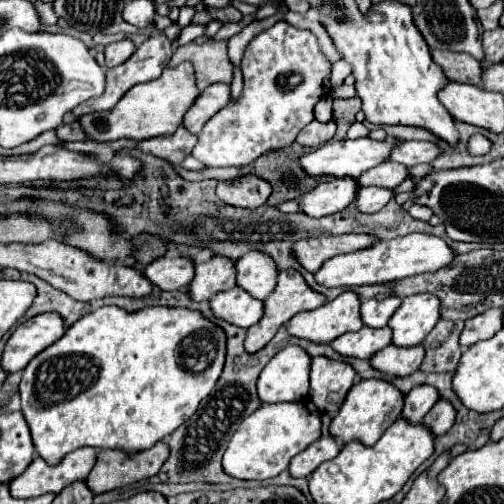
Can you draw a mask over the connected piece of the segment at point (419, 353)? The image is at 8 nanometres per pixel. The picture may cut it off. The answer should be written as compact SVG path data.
M387 345L371 357L371 365L389 375L409 375L419 369L423 361L423 345L415 347L395 347Z

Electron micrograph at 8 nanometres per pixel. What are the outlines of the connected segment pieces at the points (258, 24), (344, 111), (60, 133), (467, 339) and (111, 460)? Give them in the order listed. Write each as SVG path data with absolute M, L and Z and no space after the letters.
M277 13L277 15L273 15L273 17L267 17L267 19L261 19L261 21L253 21L253 23L249 23L243 31L239 31L237 35L233 35L233 37L229 39L229 57L231 57L231 61L233 61L235 65L239 65L247 43L249 43L257 33L261 33L263 29L271 27L273 23L277 23L277 21L281 21L281 19L283 19L283 15Z
M333 99L333 115L337 121L337 133L331 141L343 141L347 137L349 127L355 123L355 113L359 111L359 99Z
M75 121L71 125L63 123L59 129L55 129L55 133L57 133L57 139L61 139L61 141L83 141L85 139L81 125Z
M495 307L491 311L485 311L483 315L477 315L469 321L465 321L465 329L461 333L461 345L471 347L477 341L493 337L503 327L503 309Z
M155 443L143 455L123 455L123 451L103 449L97 453L97 463L87 477L87 485L93 493L105 493L153 477L167 461L169 451L167 443Z

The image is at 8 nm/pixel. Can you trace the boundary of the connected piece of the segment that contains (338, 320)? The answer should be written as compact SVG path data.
M343 291L337 299L311 309L297 313L289 323L289 335L309 339L315 343L331 343L347 331L359 331L363 319L359 315L359 295L353 291Z

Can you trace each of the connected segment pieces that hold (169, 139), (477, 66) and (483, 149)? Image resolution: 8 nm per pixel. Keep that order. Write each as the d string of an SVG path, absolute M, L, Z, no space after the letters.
M179 127L173 135L139 141L137 149L141 153L151 153L151 155L167 159L171 163L181 163L191 153L195 143L197 143L197 135L189 133L185 127Z
M431 51L433 61L443 69L449 81L459 81L459 83L471 83L471 85L481 85L481 63L473 59L467 53L451 53L451 51Z
M481 133L469 137L469 141L467 141L469 155L487 155L491 151L491 147L493 147L493 143L485 135L481 135Z

